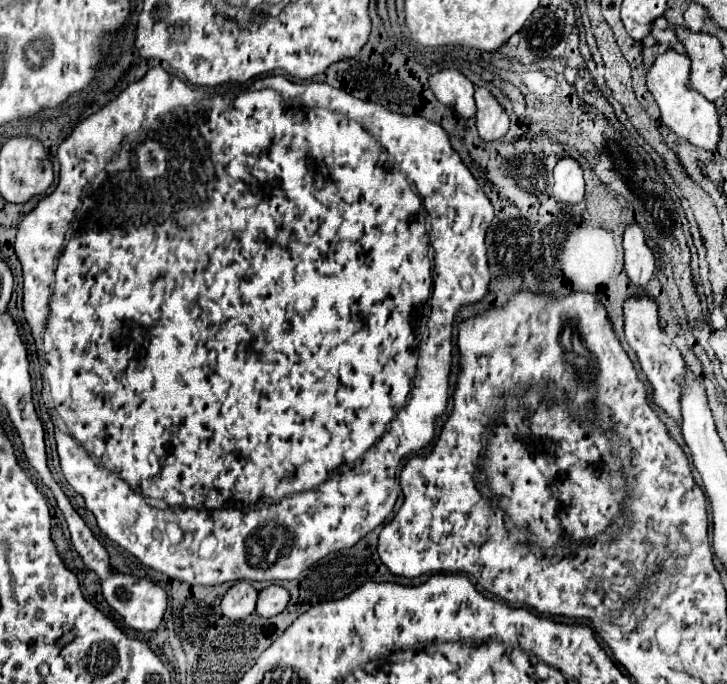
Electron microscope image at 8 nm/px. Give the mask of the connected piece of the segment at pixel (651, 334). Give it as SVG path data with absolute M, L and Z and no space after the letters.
M646 294L638 298L628 298L624 304L624 318L626 318L626 342L634 348L642 372L652 386L654 404L680 426L680 382L678 378L684 376L684 360L678 352L678 348L672 344L672 340L664 334L664 330L658 326L658 306L654 300Z

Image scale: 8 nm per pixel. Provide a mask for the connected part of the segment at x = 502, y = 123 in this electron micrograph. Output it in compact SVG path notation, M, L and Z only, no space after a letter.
M476 88L476 126L484 142L500 140L508 132L508 114L502 110L498 100L490 94L488 88Z

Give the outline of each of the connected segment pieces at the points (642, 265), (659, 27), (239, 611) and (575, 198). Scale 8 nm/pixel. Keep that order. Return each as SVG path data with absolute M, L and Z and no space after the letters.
M632 224L624 232L624 268L628 280L640 290L646 292L650 278L654 276L654 256L646 246L642 228Z
M658 18L652 22L652 32L650 32L658 44L664 44L680 54L684 54L684 46L678 42L678 38L674 38L674 28L670 28L670 24L666 22L666 18Z
M236 582L222 598L220 608L224 612L224 616L232 618L232 620L240 620L246 618L254 612L256 608L256 596L258 592L252 588L252 584L248 582Z
M568 156L554 168L554 196L558 204L580 204L584 200L582 168Z

